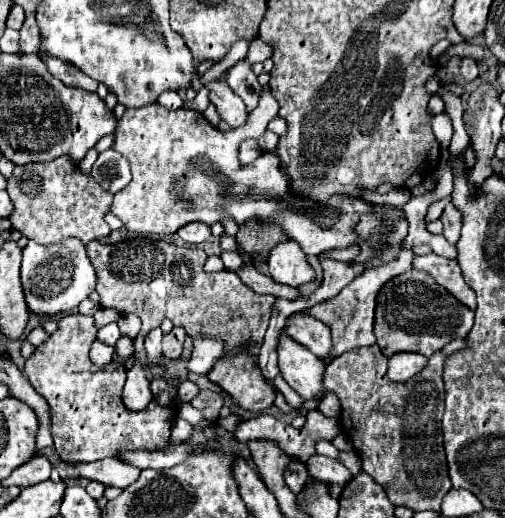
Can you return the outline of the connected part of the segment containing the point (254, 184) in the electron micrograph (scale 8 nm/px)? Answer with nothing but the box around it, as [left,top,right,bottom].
[111,86,373,256]

